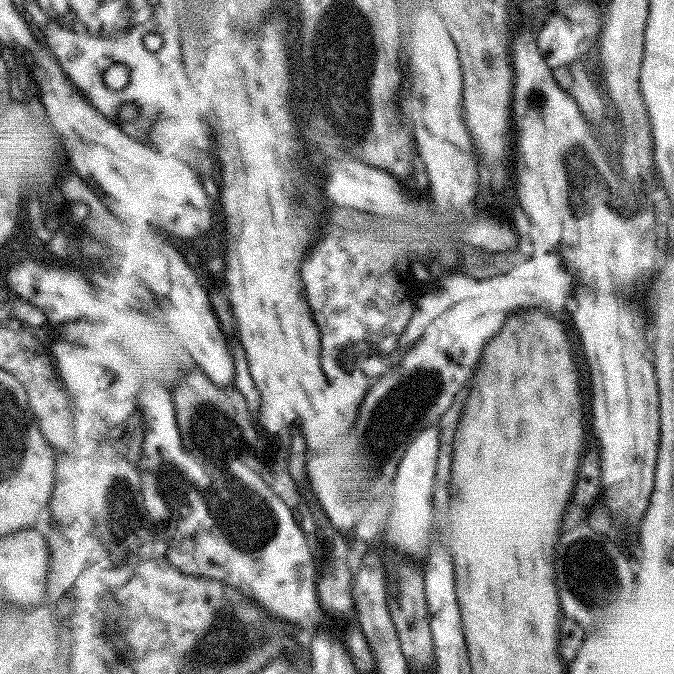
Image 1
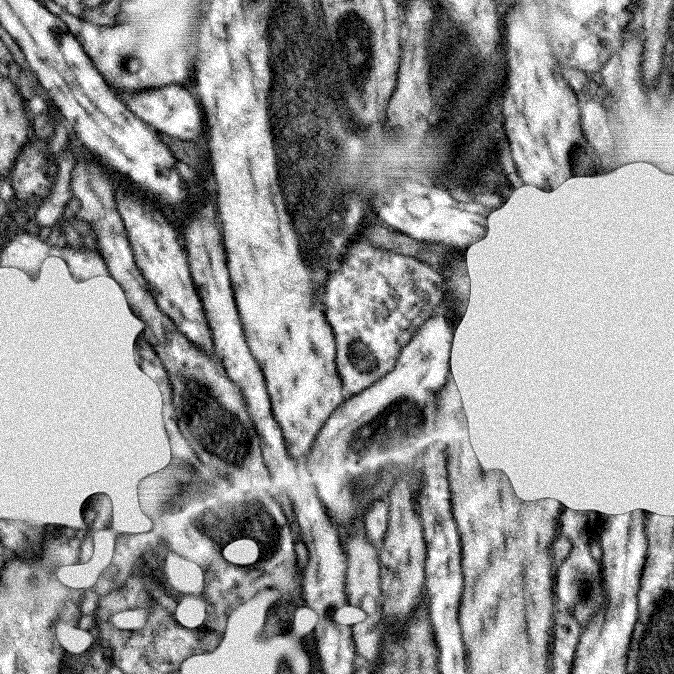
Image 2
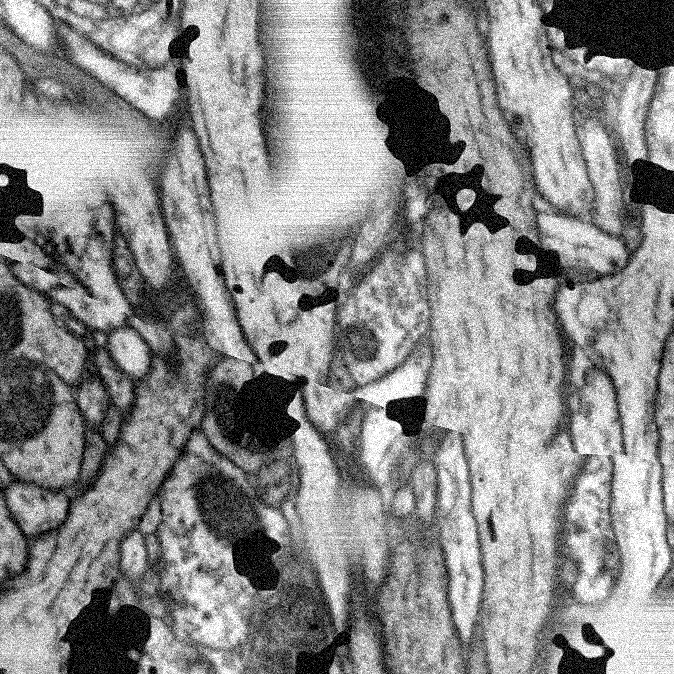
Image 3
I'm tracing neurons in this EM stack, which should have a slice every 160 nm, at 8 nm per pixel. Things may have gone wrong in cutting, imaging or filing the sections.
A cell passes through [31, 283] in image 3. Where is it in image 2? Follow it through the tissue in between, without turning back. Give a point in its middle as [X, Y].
[28, 263]

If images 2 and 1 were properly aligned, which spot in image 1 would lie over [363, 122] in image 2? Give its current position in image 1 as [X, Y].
[362, 118]

